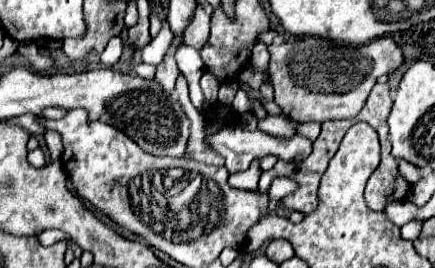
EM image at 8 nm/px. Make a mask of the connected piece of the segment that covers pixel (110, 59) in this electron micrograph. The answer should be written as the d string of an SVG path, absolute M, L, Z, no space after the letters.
M117 35L117 37L113 37L113 39L107 43L105 51L101 53L101 63L105 63L105 65L115 65L115 63L119 61L121 53L123 53L123 39Z

